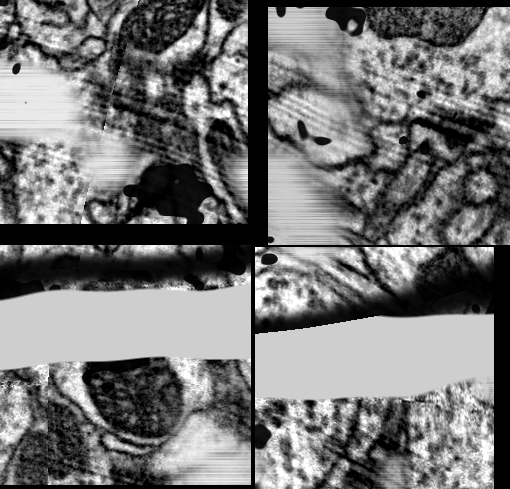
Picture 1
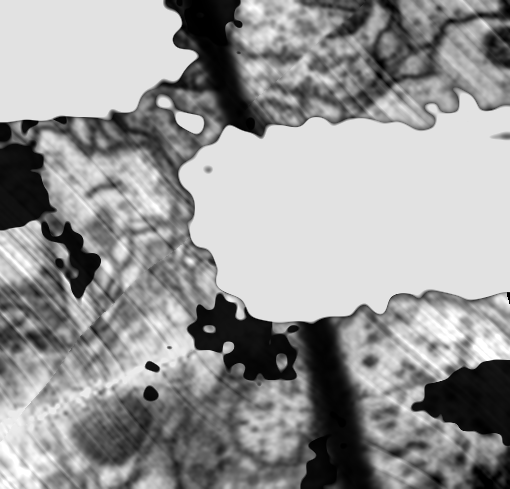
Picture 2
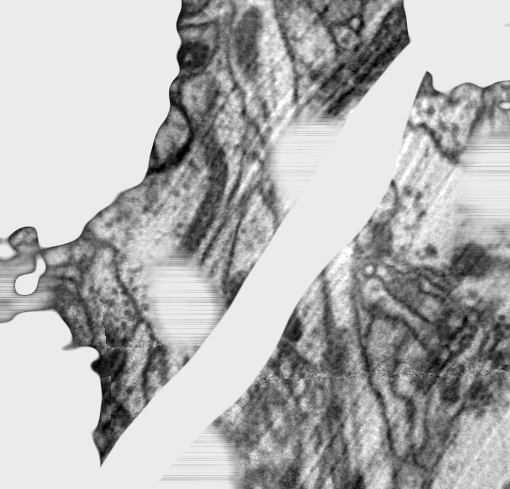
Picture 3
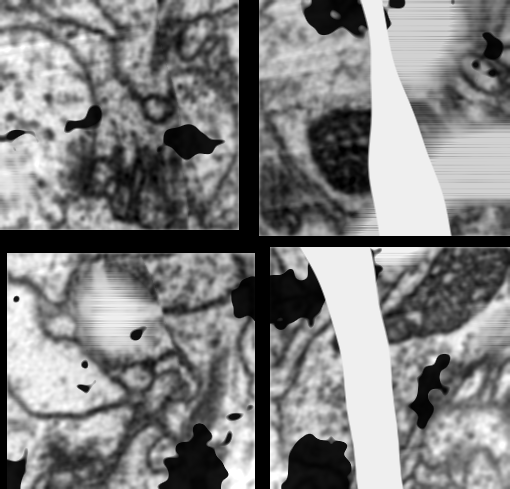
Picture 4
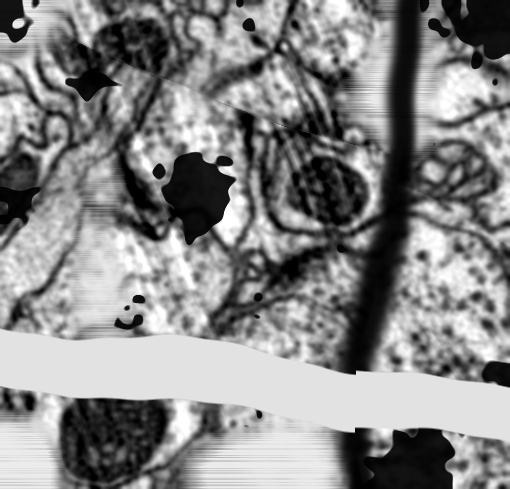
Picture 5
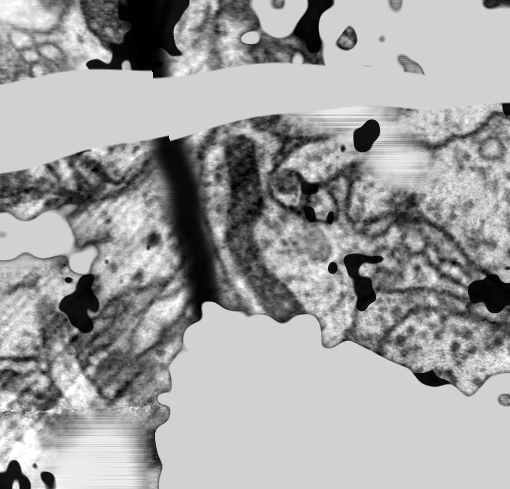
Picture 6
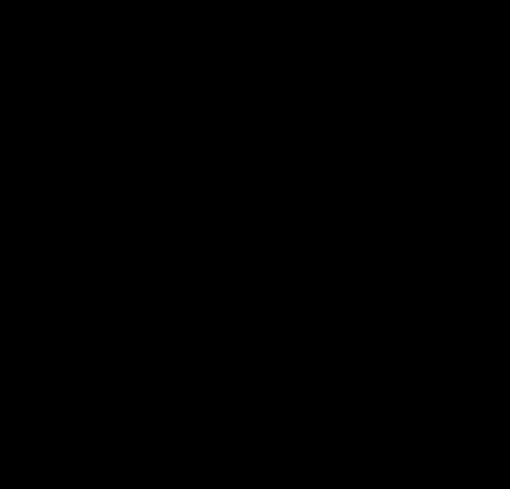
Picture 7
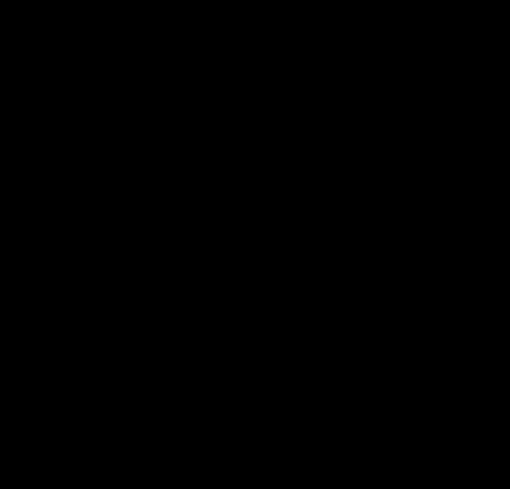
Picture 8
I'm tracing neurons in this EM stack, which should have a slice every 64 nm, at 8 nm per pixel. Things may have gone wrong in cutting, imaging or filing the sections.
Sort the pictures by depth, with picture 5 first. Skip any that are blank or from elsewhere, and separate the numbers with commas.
5, 1, 4, 2, 6, 3

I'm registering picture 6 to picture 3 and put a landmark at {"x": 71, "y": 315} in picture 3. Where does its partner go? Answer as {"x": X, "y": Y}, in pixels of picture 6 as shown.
{"x": 408, "y": 339}

